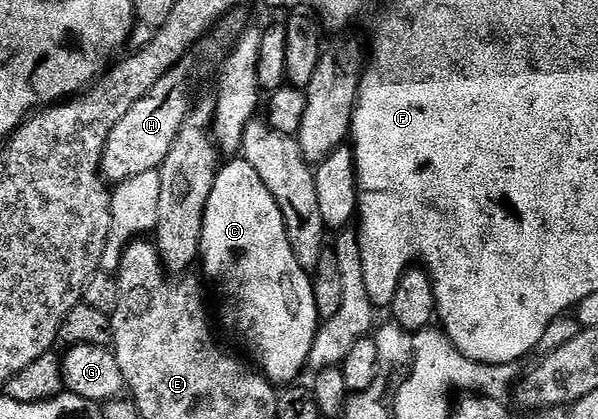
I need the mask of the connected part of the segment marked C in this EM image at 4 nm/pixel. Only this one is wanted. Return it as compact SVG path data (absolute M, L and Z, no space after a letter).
M231 159L231 161L222 166L219 174L215 176L213 183L213 195L209 195L209 207L205 207L205 227L201 231L201 270L202 276L212 281L213 284L219 285L219 297L223 300L223 321L229 328L235 329L237 336L243 340L245 348L251 352L250 360L261 370L264 377L276 387L287 387L299 377L299 372L304 368L308 368L311 360L311 352L313 351L313 343L315 337L319 333L321 318L317 311L317 299L313 299L313 287L311 286L312 274L306 273L301 267L301 263L297 263L297 258L293 256L293 247L289 247L289 235L285 235L285 219L281 215L281 207L277 207L277 199L273 199L273 195L269 195L269 187L265 187L261 175L257 175L257 171L253 171L253 167L249 167L249 163L242 159Z

